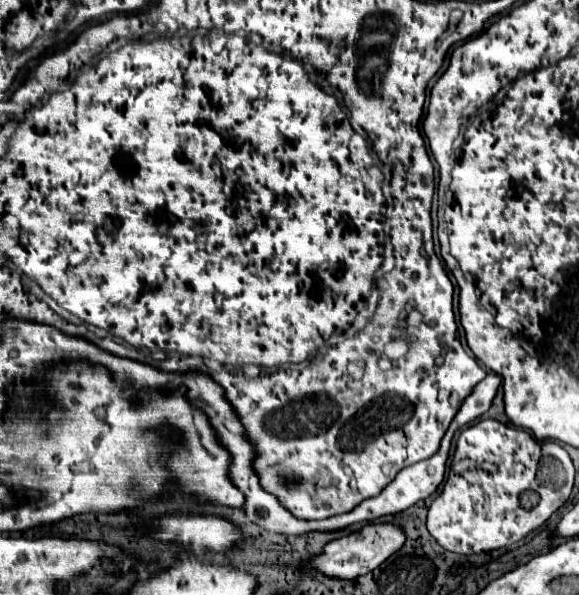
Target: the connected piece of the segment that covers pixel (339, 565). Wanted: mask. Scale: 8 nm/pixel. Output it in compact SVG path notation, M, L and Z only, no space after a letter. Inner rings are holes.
M368 523L360 531L350 533L346 537L334 539L326 545L324 553L314 557L312 567L322 569L328 577L346 577L346 579L356 579L360 575L366 575L368 571L376 569L382 561L386 561L392 553L396 553L406 541L406 533L400 525L394 523Z

